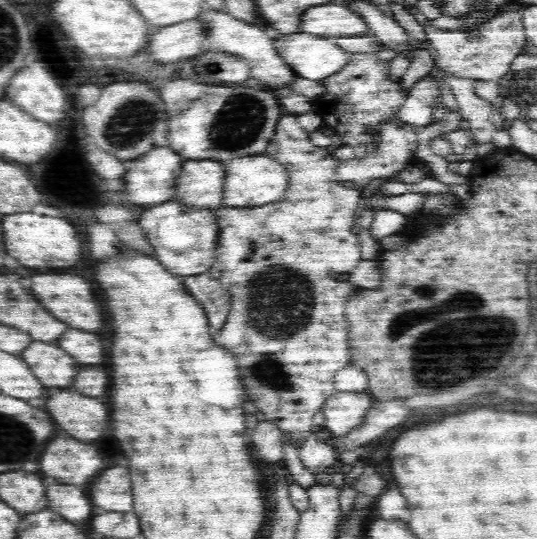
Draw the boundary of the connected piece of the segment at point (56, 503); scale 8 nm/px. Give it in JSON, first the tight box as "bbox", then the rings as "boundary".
{"bbox":[47,485,93,521],"boundary":[[[73,485],[47,487],[47,499],[49,499],[49,507],[59,515],[63,515],[67,521],[83,521],[91,517],[93,507],[90,497],[85,491]]]}

